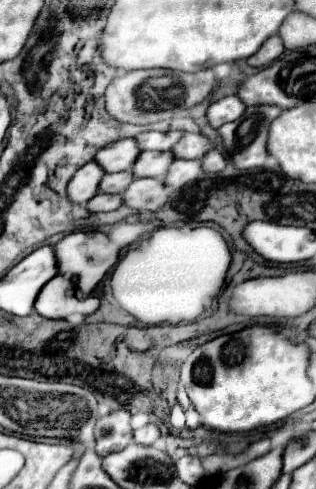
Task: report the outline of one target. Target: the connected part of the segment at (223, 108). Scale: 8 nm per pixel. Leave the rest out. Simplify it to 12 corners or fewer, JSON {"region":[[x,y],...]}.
{"region":[[226,96],[208,108],[208,122],[220,128],[244,114],[238,96]]}

